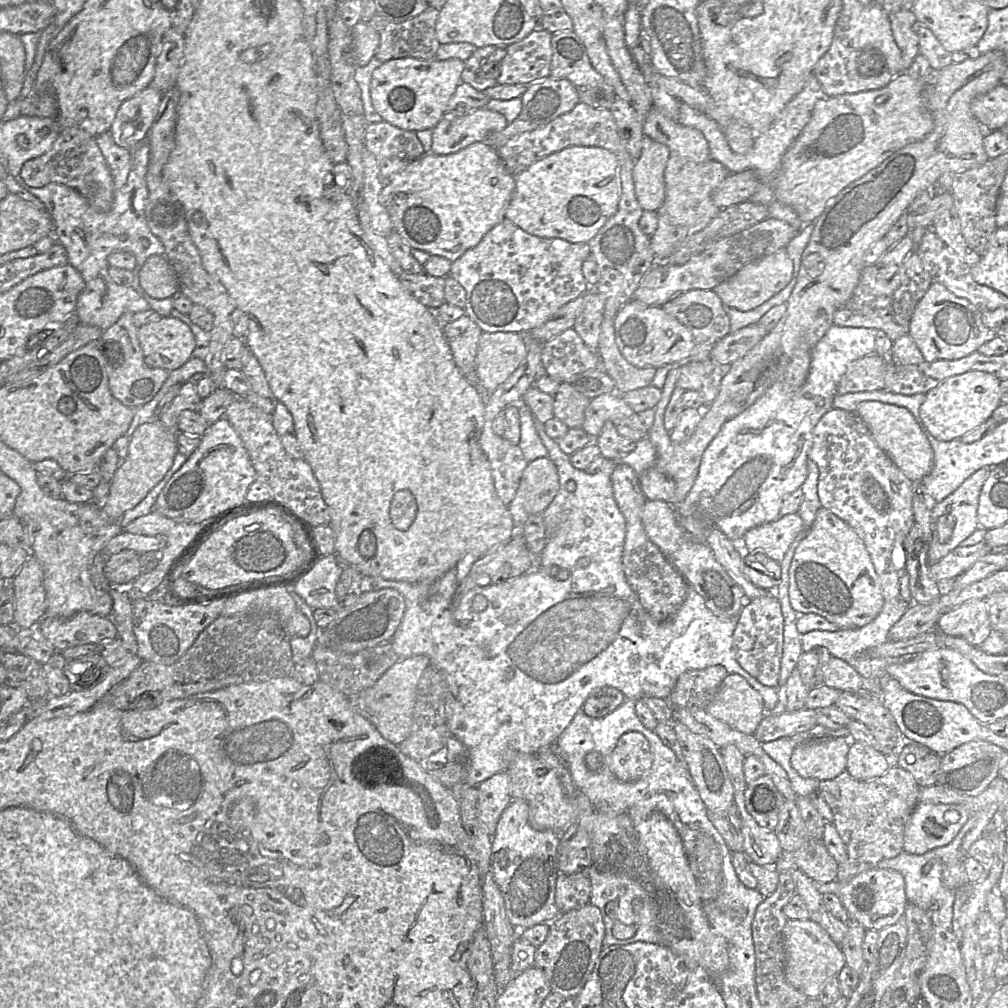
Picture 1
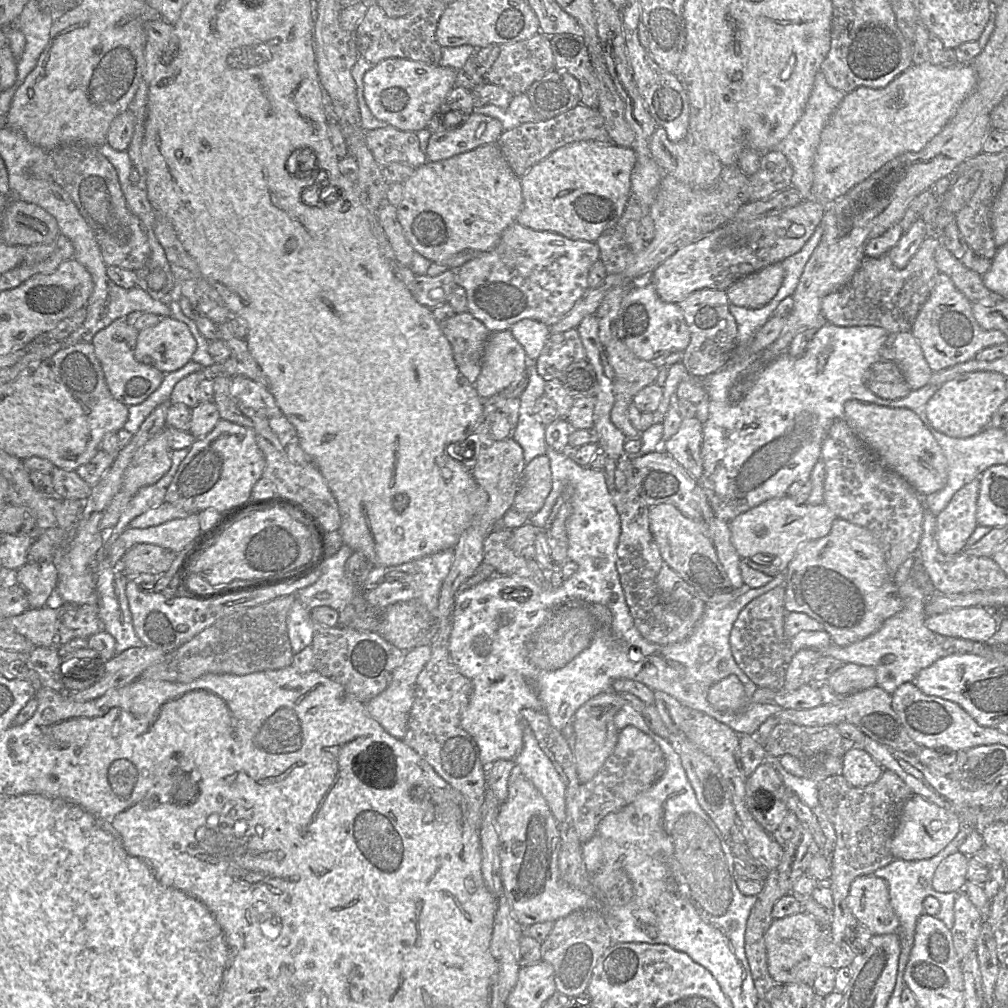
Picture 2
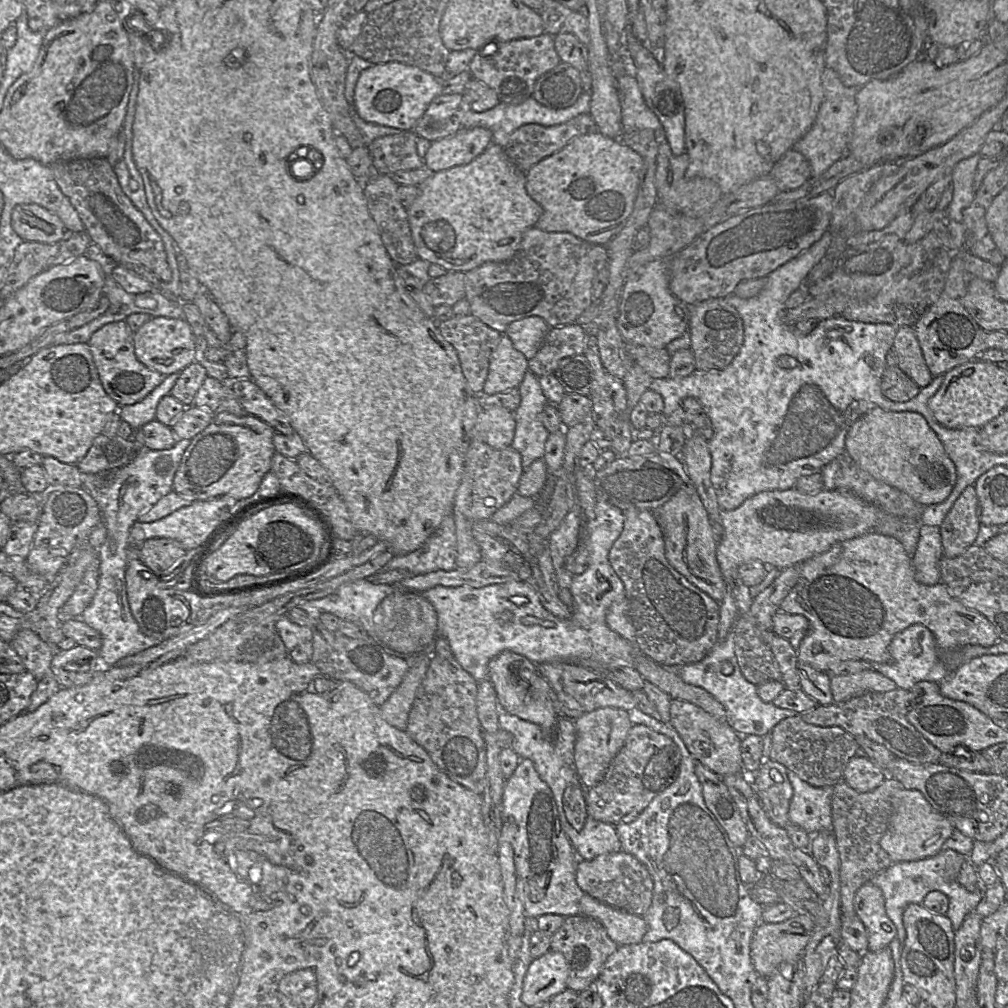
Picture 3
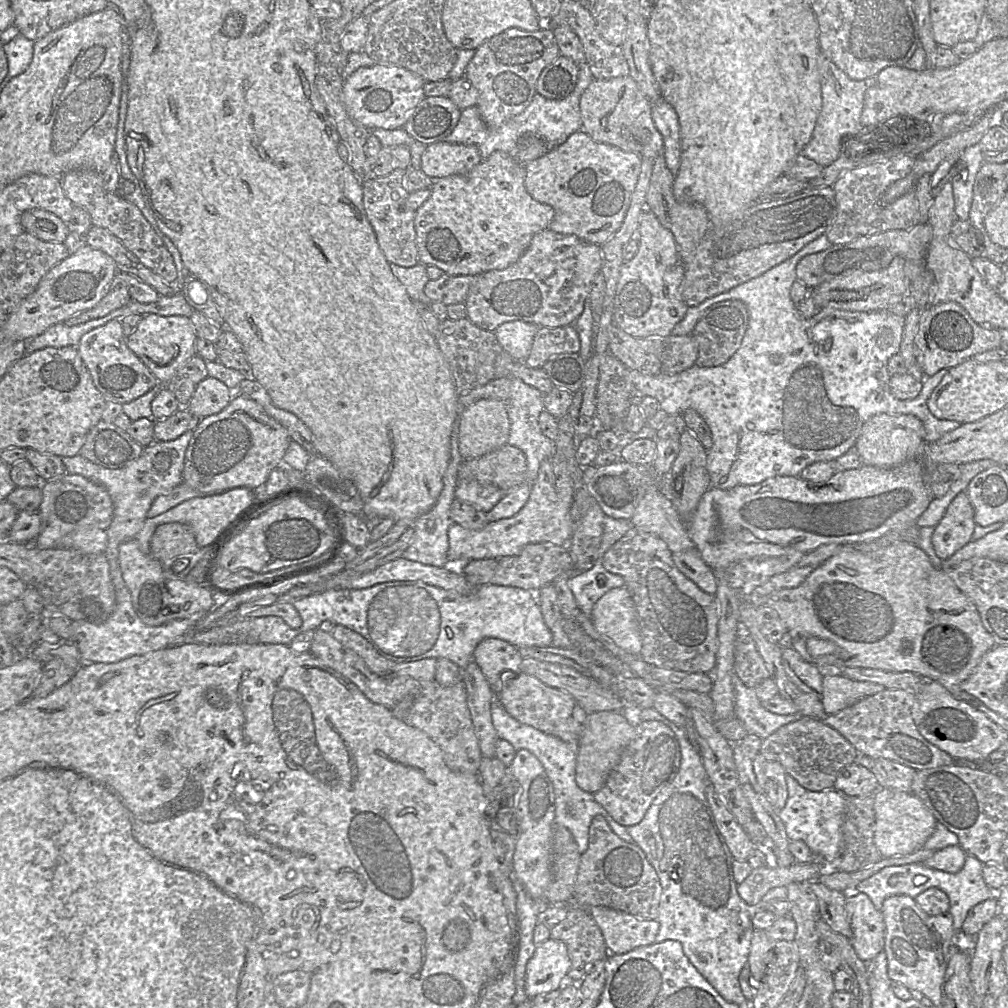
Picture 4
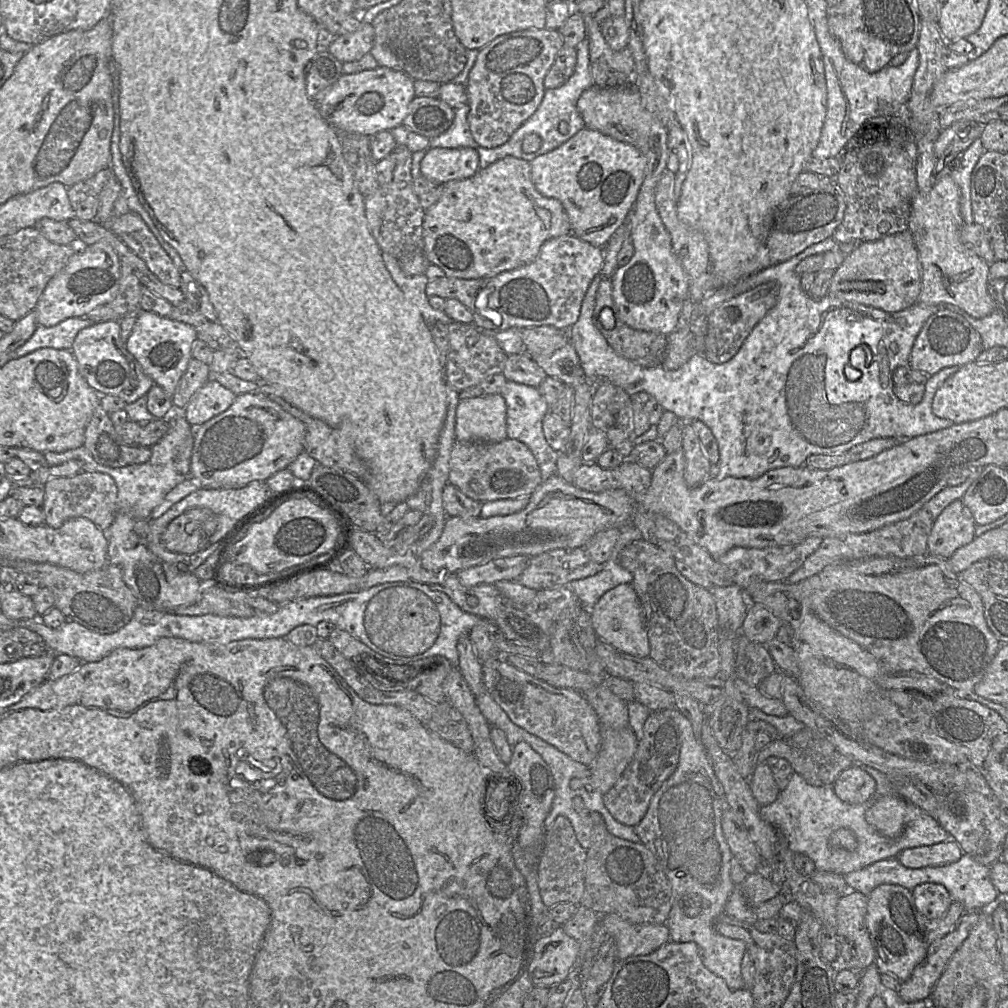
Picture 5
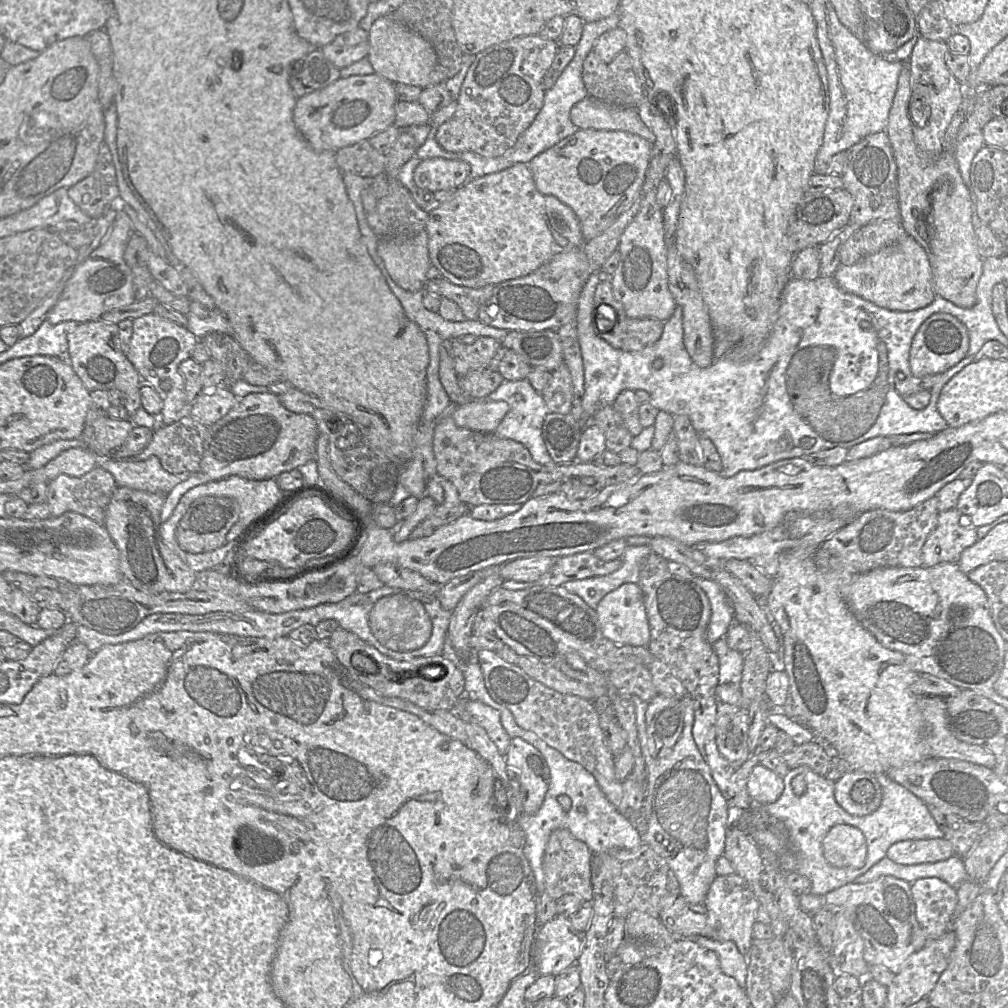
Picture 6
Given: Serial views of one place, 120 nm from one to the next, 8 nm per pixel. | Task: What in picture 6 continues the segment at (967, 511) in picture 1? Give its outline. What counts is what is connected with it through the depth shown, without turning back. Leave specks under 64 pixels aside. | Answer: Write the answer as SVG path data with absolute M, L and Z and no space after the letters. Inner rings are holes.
M956 507L939 512L937 523L923 546L923 566L957 564L962 551L979 540L977 528L961 526L960 517L961 512Z

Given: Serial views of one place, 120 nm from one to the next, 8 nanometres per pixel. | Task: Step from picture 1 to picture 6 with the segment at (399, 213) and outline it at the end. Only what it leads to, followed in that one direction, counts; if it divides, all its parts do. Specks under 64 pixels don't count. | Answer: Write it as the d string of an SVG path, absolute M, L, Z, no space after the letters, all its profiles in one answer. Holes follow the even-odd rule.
M525 163L469 179L447 201L429 213L426 230L430 260L441 272L441 277L475 289L526 276L555 255L581 247L585 242L580 220L574 211L557 197L539 192L529 164Z

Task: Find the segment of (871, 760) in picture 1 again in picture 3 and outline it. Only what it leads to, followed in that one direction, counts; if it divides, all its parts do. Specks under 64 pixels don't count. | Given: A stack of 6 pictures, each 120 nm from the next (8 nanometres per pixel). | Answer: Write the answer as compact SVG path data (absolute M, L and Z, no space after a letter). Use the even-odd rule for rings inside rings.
M855 755L846 764L842 780L857 792L866 793L877 788L886 777L886 772L868 757Z

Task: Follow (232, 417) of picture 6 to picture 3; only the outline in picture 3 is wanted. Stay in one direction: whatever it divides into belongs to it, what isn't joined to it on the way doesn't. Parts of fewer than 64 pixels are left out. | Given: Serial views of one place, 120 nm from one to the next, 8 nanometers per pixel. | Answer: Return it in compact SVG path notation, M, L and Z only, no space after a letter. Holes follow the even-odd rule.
M217 411L211 423L195 435L182 455L173 480L173 491L179 495L202 501L229 495L241 501L253 496L263 479L271 471L271 461L276 452L273 444L275 429L253 415L236 416L226 411Z

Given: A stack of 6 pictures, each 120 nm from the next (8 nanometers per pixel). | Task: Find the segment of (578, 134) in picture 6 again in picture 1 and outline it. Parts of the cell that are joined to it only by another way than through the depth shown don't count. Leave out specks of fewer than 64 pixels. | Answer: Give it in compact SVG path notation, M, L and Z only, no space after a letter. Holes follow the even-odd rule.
M569 146L515 176L515 188L505 218L534 236L588 243L617 211L619 199L617 157L602 147Z

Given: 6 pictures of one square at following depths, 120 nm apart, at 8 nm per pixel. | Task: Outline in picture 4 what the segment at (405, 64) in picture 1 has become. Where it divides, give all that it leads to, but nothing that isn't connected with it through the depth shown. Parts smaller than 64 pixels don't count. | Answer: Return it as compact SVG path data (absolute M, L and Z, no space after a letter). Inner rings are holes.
M374 64L370 67L360 67L357 69L354 73L352 73L343 84L343 101L347 108L347 111L349 115L358 121L359 123L366 126L368 129L375 129L375 128L382 128L382 129L396 129L404 127L405 123L407 122L408 118L410 117L412 111L415 109L415 107L426 98L426 95L424 93L424 85L426 82L432 82L432 81L425 81L425 79L420 76L419 74L410 71L406 68L400 67L400 66L385 66L382 64Z

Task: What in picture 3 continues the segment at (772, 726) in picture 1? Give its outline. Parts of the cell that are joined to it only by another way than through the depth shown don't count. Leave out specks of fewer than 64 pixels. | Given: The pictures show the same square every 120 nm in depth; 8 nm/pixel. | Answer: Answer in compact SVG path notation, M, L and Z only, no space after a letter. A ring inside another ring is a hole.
M896 688L894 690L890 690L888 692L866 692L860 695L856 695L851 697L843 702L834 702L829 705L818 705L813 710L805 712L803 714L796 714L801 715L802 719L812 725L822 726L822 727L841 727L845 731L847 731L852 736L864 736L878 744L885 746L895 757L902 758L914 764L927 764L927 763L937 763L942 752L932 745L907 719L907 714L910 710L915 707L915 700L913 694L909 690L905 690L902 688Z

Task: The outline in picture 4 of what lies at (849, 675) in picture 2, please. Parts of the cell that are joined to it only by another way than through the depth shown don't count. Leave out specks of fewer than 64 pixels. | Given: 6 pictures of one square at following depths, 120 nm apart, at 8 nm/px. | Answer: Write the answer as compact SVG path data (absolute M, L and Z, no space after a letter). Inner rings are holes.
M826 674L821 699L825 713L829 715L885 689L881 684L854 680L842 674Z

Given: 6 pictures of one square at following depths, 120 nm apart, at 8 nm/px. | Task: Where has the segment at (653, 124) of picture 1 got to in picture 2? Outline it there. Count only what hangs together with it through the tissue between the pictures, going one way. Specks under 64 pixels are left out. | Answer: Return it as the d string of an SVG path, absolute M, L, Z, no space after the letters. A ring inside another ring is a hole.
M656 126L651 136L650 151L652 159L658 164L663 174L671 175L677 180L699 189L709 189L714 186L723 167L713 153L696 145L689 137L678 142L670 141L665 129L660 126Z

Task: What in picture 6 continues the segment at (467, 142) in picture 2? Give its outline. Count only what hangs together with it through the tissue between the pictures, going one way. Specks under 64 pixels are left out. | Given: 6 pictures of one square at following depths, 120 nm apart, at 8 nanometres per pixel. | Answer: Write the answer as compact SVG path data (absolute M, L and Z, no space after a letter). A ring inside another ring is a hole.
M434 157L420 162L415 169L414 180L419 188L434 193L464 185L470 179L470 171L466 161Z

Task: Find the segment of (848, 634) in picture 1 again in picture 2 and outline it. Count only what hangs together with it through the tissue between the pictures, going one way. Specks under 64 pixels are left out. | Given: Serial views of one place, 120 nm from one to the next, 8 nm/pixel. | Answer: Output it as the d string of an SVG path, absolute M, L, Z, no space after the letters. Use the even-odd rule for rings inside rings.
M910 583L899 586L899 594L903 607L888 618L872 635L847 646L836 645L826 631L801 631L790 640L792 654L801 649L812 648L820 652L820 656L831 656L844 663L853 663L872 667L876 671L877 686L892 694L901 684L913 682L917 674L929 667L938 659L957 653L955 639L942 636L925 625L925 601L929 596L914 588Z

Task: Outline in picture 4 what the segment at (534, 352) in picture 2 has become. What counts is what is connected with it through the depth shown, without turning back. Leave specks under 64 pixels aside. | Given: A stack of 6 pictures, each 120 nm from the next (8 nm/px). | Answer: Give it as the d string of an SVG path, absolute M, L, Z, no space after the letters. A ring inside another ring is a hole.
M520 320L506 322L496 331L496 337L504 351L516 361L525 361L530 354L539 326Z

